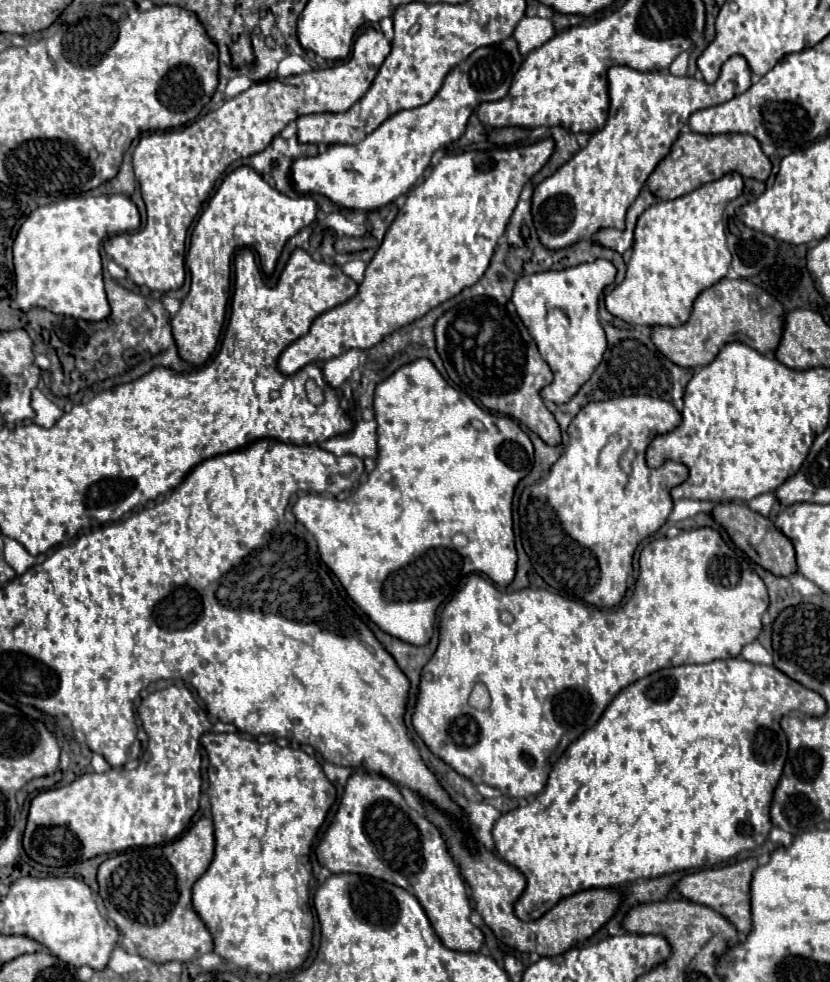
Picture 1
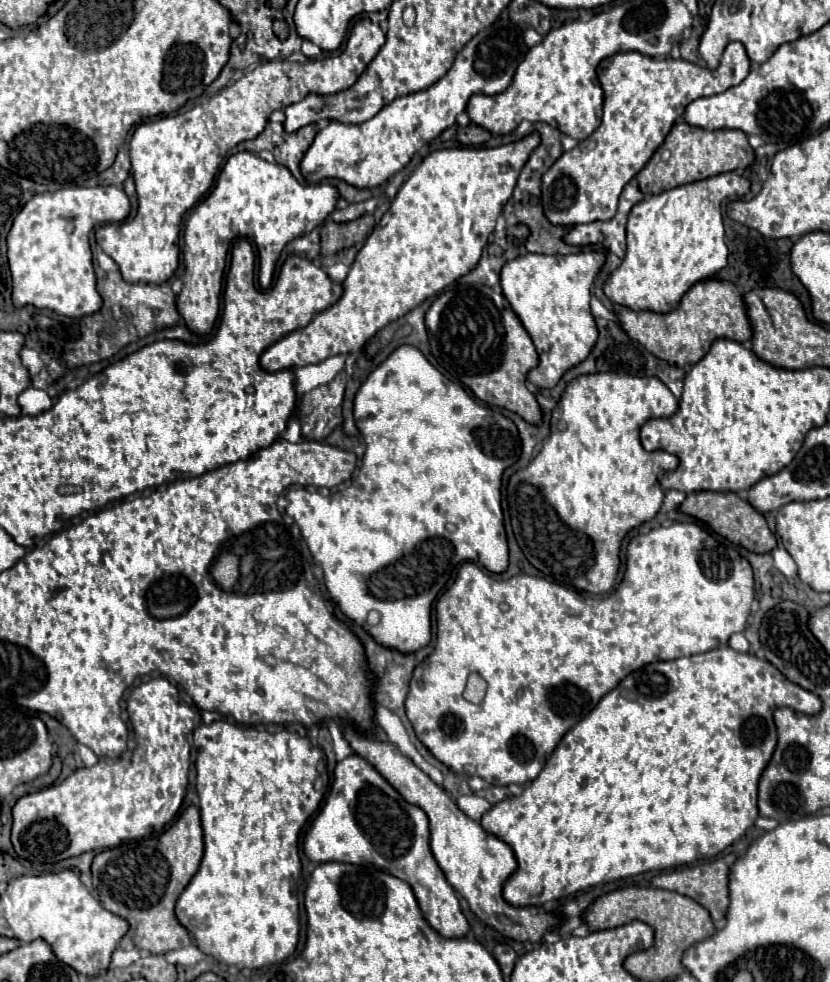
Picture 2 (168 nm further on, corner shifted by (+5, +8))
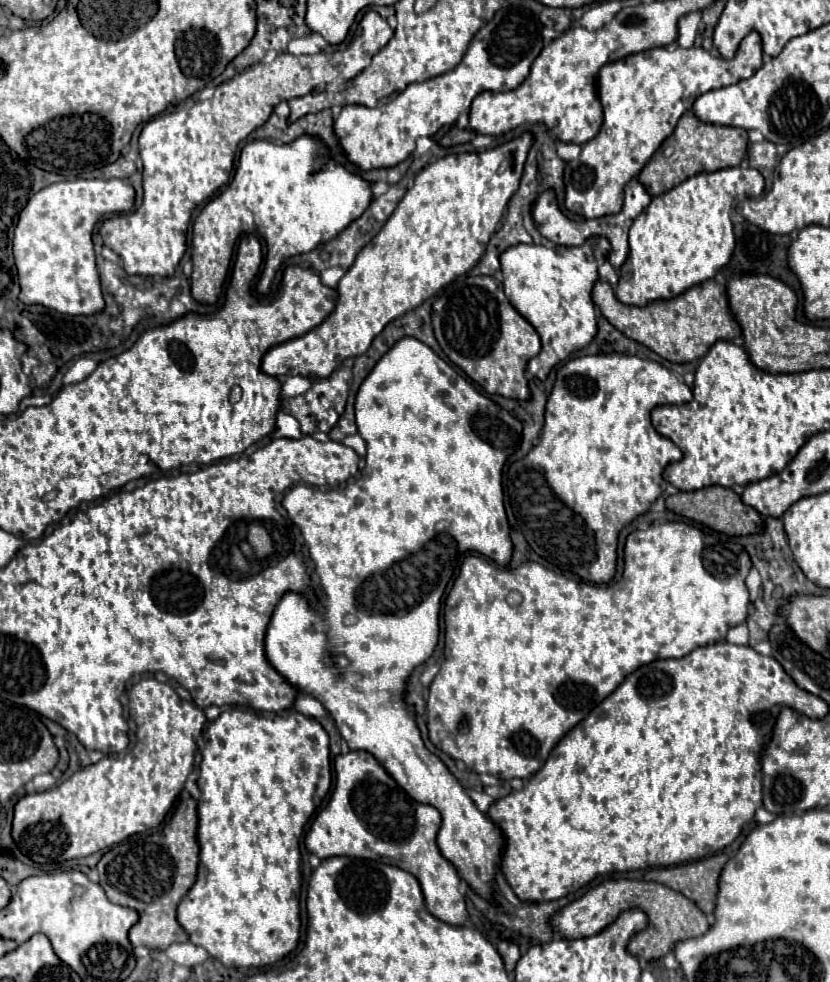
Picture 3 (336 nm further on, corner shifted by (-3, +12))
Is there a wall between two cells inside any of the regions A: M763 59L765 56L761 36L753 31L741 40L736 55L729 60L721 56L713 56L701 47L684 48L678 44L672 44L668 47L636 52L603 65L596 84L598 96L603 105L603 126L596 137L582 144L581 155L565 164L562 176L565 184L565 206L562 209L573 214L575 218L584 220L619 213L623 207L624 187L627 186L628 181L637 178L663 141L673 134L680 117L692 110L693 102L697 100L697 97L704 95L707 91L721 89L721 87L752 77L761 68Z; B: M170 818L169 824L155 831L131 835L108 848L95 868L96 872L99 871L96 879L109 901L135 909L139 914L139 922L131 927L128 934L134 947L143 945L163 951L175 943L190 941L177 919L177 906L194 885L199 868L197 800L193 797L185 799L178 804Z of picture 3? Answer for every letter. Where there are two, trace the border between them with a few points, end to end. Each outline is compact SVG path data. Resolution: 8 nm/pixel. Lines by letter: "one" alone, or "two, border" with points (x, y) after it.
A: one
B: one

